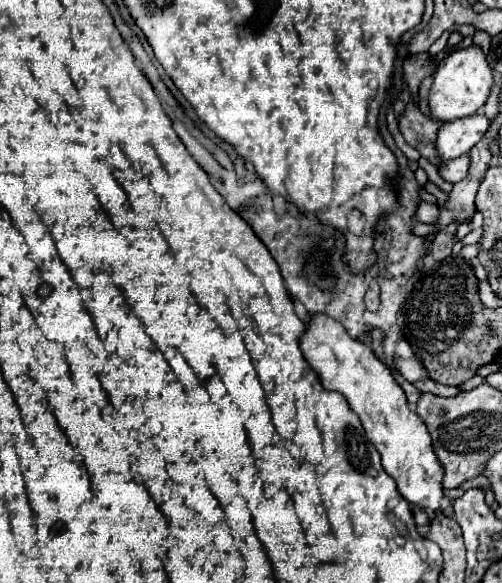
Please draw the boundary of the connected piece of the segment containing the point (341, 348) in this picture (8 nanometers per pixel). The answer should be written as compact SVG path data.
M326 315L312 317L308 331L302 335L300 347L308 363L320 375L324 389L342 393L348 399L350 409L358 413L366 429L366 437L382 455L382 467L396 481L400 495L410 501L410 505L436 513L444 499L444 467L432 451L430 433L424 421L408 409L404 391L394 381L390 369L368 345L352 339L338 321Z

